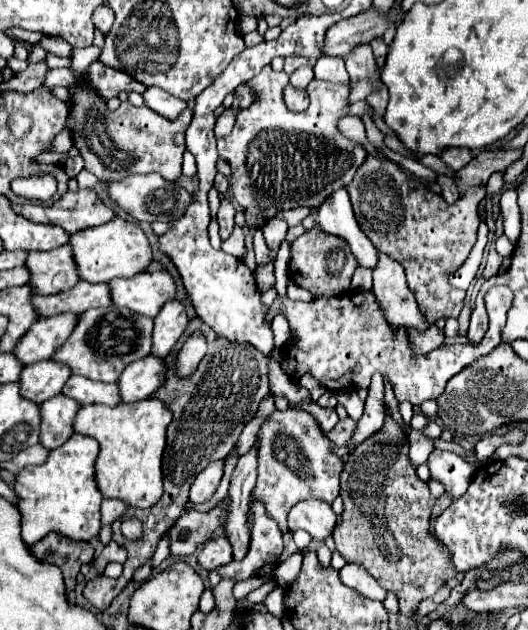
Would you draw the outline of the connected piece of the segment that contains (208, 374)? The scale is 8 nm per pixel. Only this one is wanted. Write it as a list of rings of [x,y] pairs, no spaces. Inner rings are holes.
[[[200,318],[192,320],[192,332],[204,334],[208,340],[208,352],[200,360],[196,372],[192,376],[180,378],[178,374],[168,372],[166,384],[154,394],[154,398],[160,398],[174,414],[170,426],[168,426],[168,446],[164,450],[164,494],[158,504],[146,510],[132,508],[128,516],[140,516],[142,522],[142,538],[140,540],[128,540],[118,530],[118,520],[112,524],[114,536],[112,540],[118,542],[128,550],[128,562],[124,562],[124,572],[120,578],[108,578],[108,576],[96,576],[102,580],[90,580],[84,588],[84,596],[98,608],[104,610],[110,606],[110,602],[122,592],[122,588],[132,580],[132,574],[154,554],[162,534],[180,518],[184,504],[188,502],[188,490],[194,482],[194,478],[214,460],[226,458],[228,452],[238,442],[238,436],[242,434],[242,428],[254,418],[258,410],[258,402],[270,394],[268,388],[268,364],[270,356],[260,354],[254,346],[228,342],[226,338],[220,338],[214,334],[214,330],[202,322]]]

